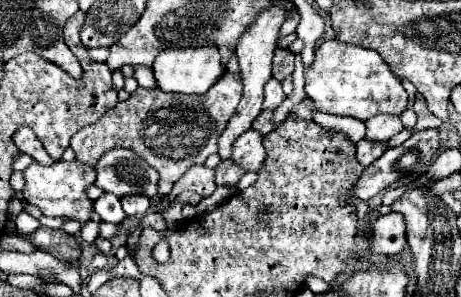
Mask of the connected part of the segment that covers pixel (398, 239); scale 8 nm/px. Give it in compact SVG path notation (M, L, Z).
M388 213L376 219L372 239L372 251L380 255L394 255L408 247L406 241L406 221L402 213Z

